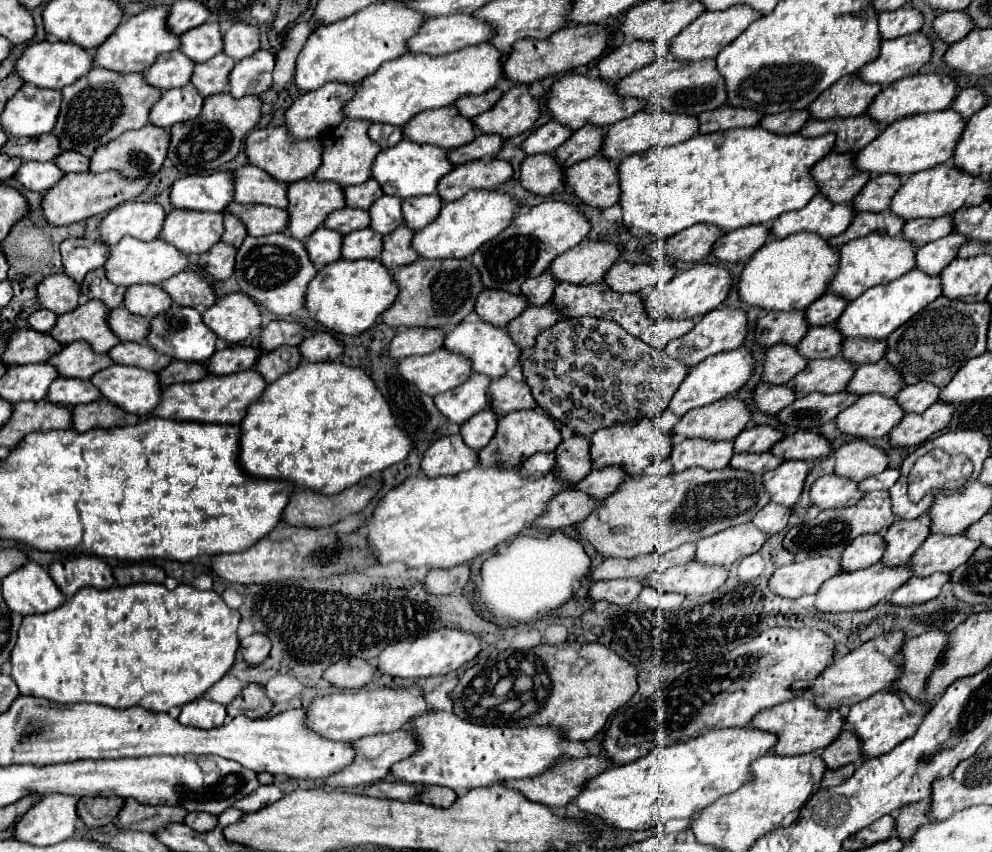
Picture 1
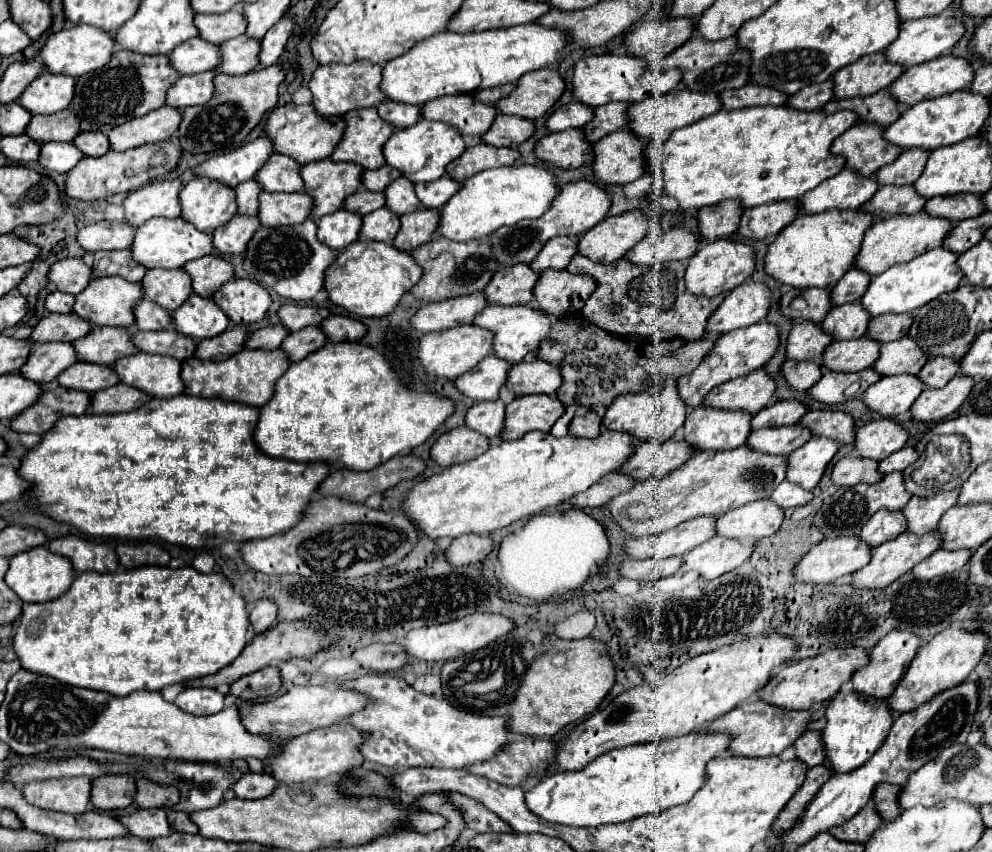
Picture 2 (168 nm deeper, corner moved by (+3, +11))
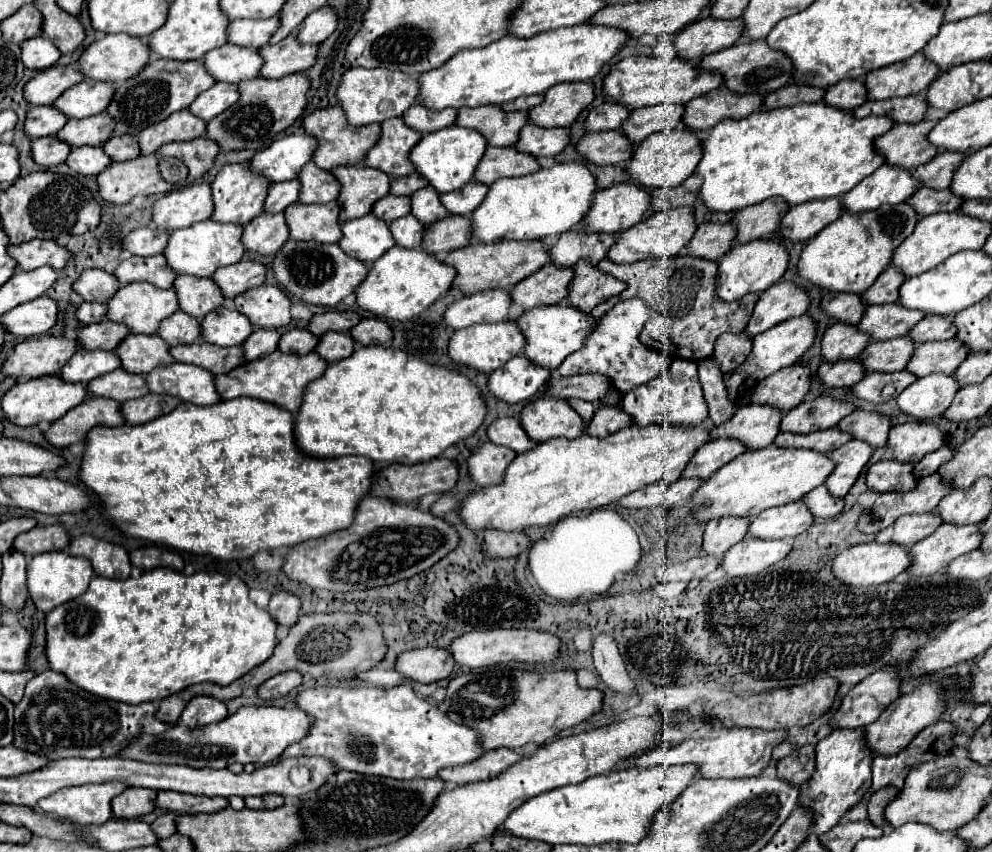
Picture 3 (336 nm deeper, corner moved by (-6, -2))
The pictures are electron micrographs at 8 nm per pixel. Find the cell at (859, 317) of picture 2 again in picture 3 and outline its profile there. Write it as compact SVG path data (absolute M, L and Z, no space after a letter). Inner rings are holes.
M898 303L872 305L866 307L866 315L862 315L856 329L866 333L872 341L886 341L906 335L908 329L916 325L922 317L924 313L900 307Z

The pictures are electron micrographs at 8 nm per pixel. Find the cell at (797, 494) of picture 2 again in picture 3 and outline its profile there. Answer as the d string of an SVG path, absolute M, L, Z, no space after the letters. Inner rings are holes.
M816 487L814 491L810 491L810 495L802 497L800 499L802 503L806 503L806 507L810 507L810 513L816 517L816 519L830 519L830 517L836 517L840 511L842 511L842 499L836 499L832 497L826 487Z

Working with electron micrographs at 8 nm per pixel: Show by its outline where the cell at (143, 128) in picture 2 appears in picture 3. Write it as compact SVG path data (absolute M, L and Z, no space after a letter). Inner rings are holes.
M188 109L172 113L168 119L146 127L138 135L138 145L140 145L140 155L150 155L156 149L160 149L164 143L172 141L192 141L196 137L202 137L206 131L206 123L198 117L194 117Z

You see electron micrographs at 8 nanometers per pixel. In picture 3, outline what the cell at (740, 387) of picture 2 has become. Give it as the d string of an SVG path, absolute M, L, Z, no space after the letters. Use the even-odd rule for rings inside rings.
M796 363L762 379L748 395L748 403L770 407L774 405L784 413L794 409L802 401L802 397L808 393L808 387L810 387L810 369Z

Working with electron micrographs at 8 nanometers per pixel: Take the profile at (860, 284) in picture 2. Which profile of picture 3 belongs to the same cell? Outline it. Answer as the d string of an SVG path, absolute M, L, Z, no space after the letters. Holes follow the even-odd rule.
M888 267L870 289L866 289L862 293L862 301L868 305L884 305L884 303L896 303L898 299L898 287L902 285L906 277L896 269L896 267Z

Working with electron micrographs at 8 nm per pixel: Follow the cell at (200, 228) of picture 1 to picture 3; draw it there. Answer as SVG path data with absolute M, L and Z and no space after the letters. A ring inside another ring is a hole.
M232 163L224 165L216 179L212 181L212 201L214 201L214 211L212 211L212 221L216 223L234 223L234 225L246 225L250 223L256 215L262 213L262 201L266 197L268 181L260 175L254 175L252 171L246 171L248 167Z

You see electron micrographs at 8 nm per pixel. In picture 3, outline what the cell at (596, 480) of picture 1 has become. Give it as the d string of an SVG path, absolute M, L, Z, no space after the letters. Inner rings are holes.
M712 439L712 443L704 443L696 451L696 455L684 467L682 479L708 479L714 471L740 453L744 453L742 443L732 439Z

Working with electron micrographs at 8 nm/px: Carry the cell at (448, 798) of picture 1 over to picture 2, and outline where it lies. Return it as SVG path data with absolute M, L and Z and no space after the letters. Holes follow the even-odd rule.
M449 792L449 794L453 794L453 802L457 802L461 810L465 810L465 822L471 830L475 832L513 832L513 828L507 822L497 818L497 814L487 810L481 802L469 796L457 794L457 792Z

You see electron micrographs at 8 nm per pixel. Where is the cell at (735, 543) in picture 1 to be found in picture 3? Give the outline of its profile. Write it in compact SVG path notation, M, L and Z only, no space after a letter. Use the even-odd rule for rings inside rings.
M796 501L762 511L750 521L748 533L754 535L756 539L782 541L794 539L796 535L804 533L812 523L814 523L812 513L806 509L802 501Z

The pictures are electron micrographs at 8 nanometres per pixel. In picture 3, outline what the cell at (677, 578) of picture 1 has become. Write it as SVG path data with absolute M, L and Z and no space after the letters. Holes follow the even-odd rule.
M746 535L740 543L736 543L728 553L724 553L724 557L720 559L720 569L726 571L728 577L746 577L746 575L754 575L764 571L766 567L774 565L776 561L784 559L790 553L792 545L790 541L762 541L762 539L754 539L750 535Z

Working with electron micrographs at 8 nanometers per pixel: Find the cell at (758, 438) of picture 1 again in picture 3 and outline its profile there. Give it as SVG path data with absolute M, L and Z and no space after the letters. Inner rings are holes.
M814 397L802 401L798 407L782 415L780 431L790 433L812 433L820 429L834 427L842 417L852 413L854 407L844 401L836 401L832 397Z

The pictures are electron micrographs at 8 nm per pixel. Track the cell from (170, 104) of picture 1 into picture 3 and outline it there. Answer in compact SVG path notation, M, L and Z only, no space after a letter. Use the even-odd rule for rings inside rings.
M216 83L214 87L210 87L208 91L200 93L192 105L188 107L192 115L210 121L212 117L220 115L222 111L226 111L230 105L234 105L238 101L238 87L230 85L230 83Z

